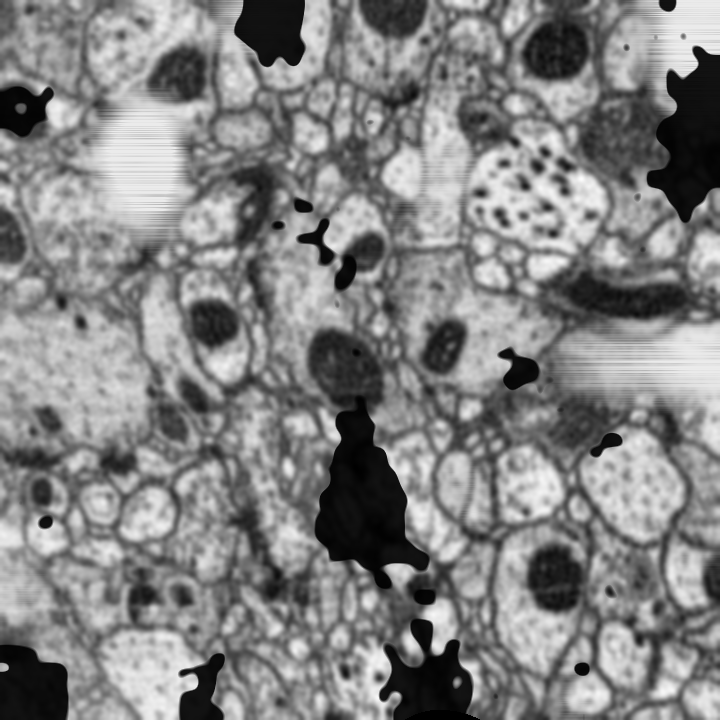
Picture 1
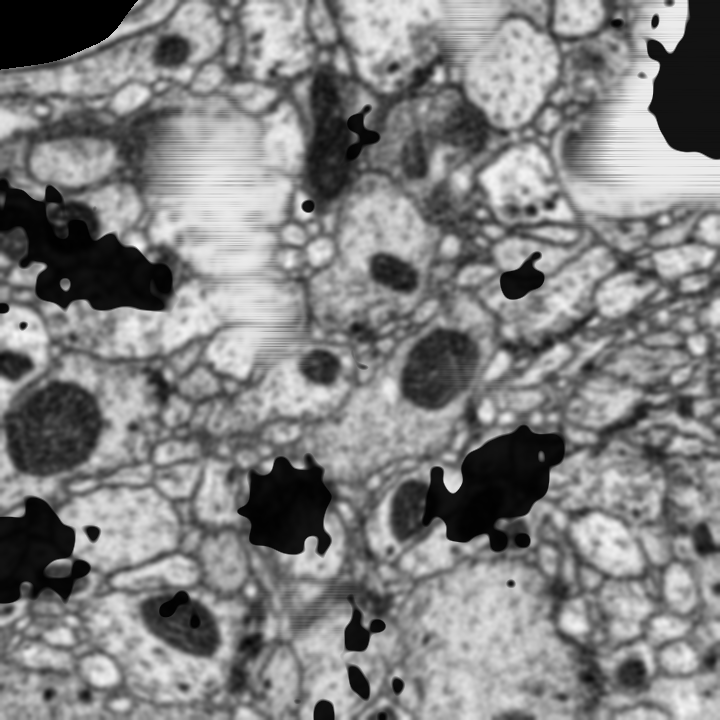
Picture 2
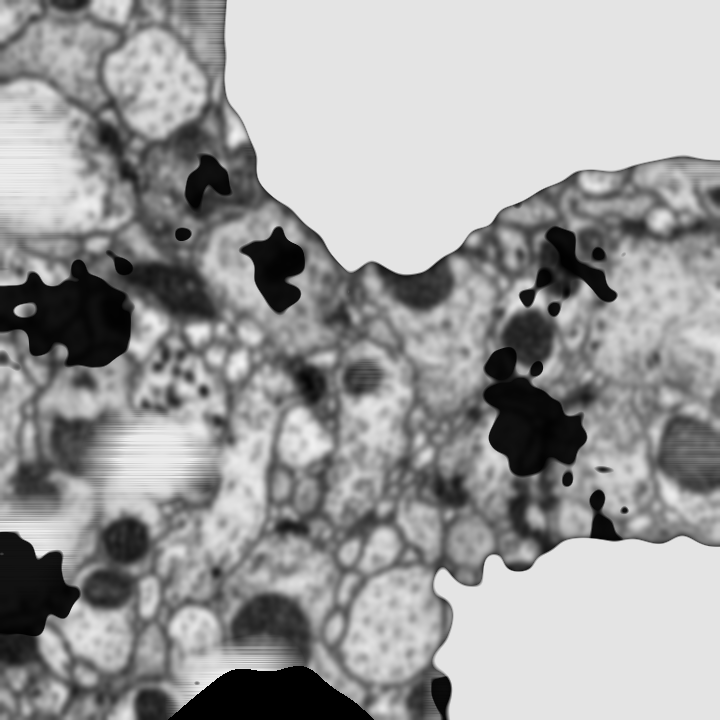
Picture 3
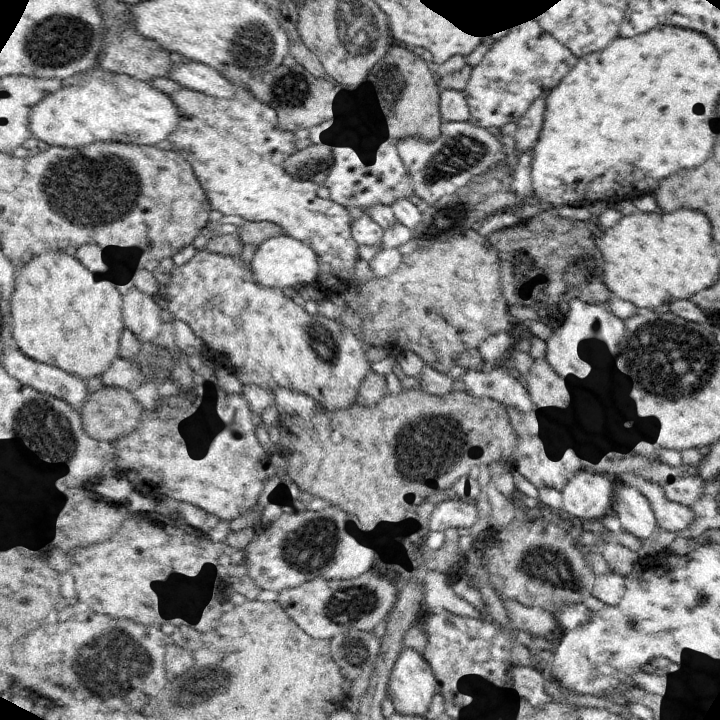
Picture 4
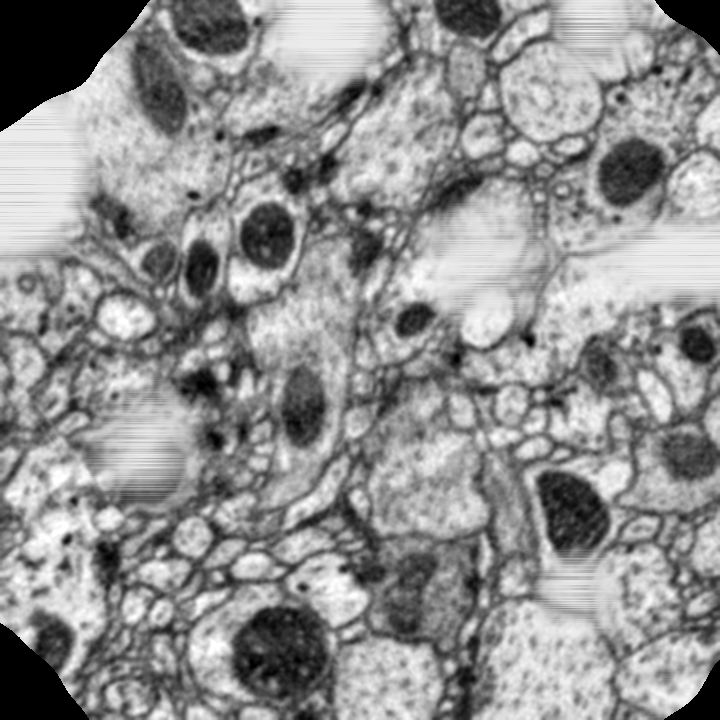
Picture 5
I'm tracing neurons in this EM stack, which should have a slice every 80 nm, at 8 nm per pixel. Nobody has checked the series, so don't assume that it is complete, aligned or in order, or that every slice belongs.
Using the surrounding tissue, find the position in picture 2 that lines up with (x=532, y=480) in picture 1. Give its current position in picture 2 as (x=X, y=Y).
(x=519, y=174)

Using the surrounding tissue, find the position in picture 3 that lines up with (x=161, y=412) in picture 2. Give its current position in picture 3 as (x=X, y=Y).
(x=313, y=537)

